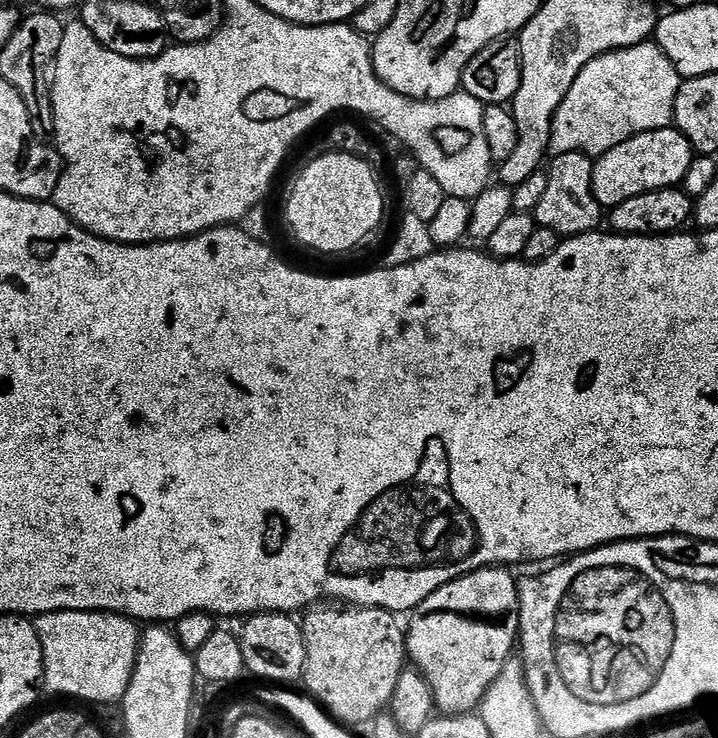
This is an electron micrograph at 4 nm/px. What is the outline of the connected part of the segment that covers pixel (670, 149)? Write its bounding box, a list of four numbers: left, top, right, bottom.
[592,126,693,210]

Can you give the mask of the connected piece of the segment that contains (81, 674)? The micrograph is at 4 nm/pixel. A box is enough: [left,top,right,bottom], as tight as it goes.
[35,612,141,704]

